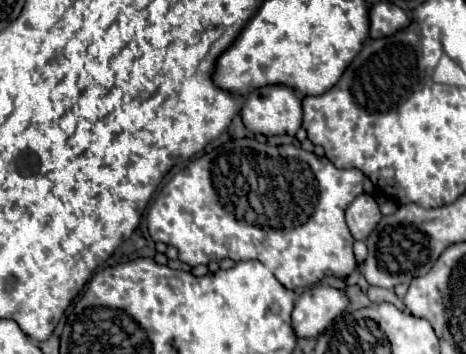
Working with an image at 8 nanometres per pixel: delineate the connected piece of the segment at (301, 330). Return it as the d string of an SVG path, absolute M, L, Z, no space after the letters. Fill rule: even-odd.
M312 286L296 302L292 312L292 326L298 338L318 336L338 314L348 306L344 288Z

